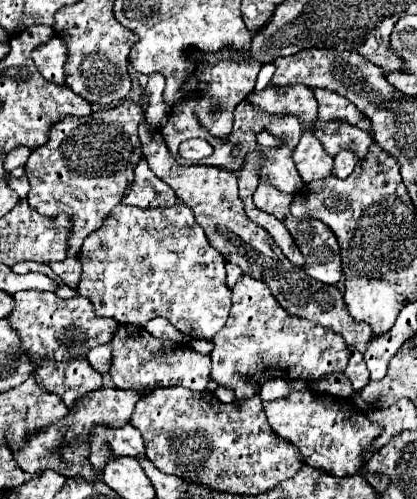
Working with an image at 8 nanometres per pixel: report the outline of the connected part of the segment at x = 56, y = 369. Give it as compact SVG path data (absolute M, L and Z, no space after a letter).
M87 357L65 361L61 365L41 361L41 367L37 369L37 385L47 393L59 395L67 407L73 407L79 397L103 387L103 377L89 365Z

